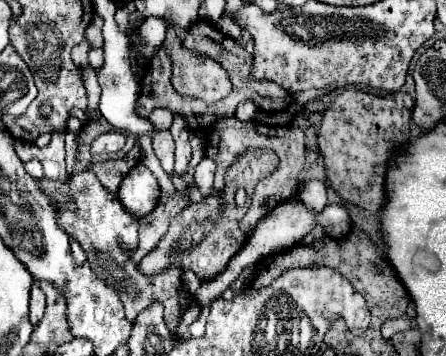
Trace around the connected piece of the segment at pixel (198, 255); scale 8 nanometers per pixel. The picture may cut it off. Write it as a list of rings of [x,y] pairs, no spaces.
[[[224,193],[222,195],[222,201],[226,203],[224,215],[218,215],[218,201],[220,201],[218,197],[208,197],[200,203],[188,205],[182,213],[178,213],[172,219],[170,229],[162,237],[158,247],[140,261],[140,271],[144,275],[156,275],[160,271],[166,271],[168,263],[170,263],[170,265],[180,267],[182,271],[192,269],[198,275],[200,281],[216,279],[226,269],[228,261],[238,253],[238,249],[246,241],[246,237],[244,237],[244,233],[240,231],[240,225],[238,225],[240,215],[234,215],[234,213],[246,213],[248,205],[234,209],[232,199],[234,199],[234,193]]]

